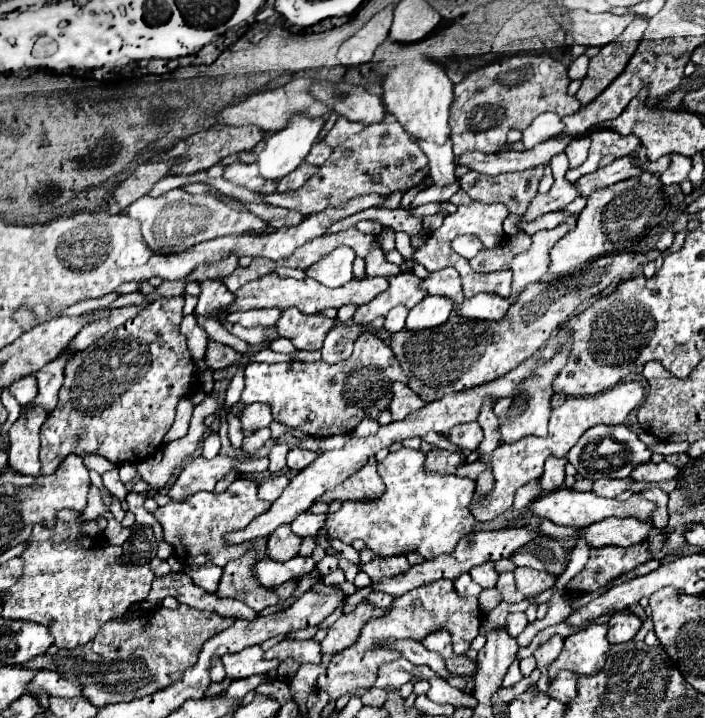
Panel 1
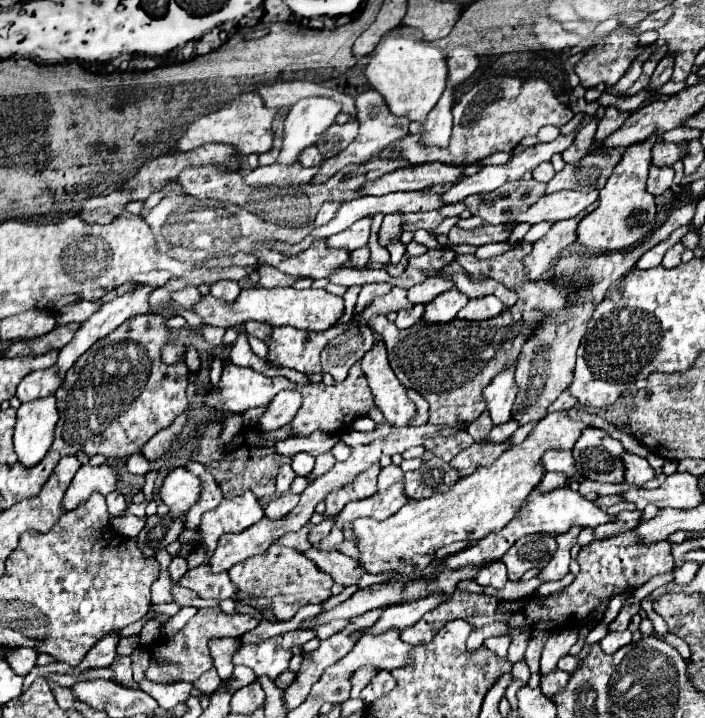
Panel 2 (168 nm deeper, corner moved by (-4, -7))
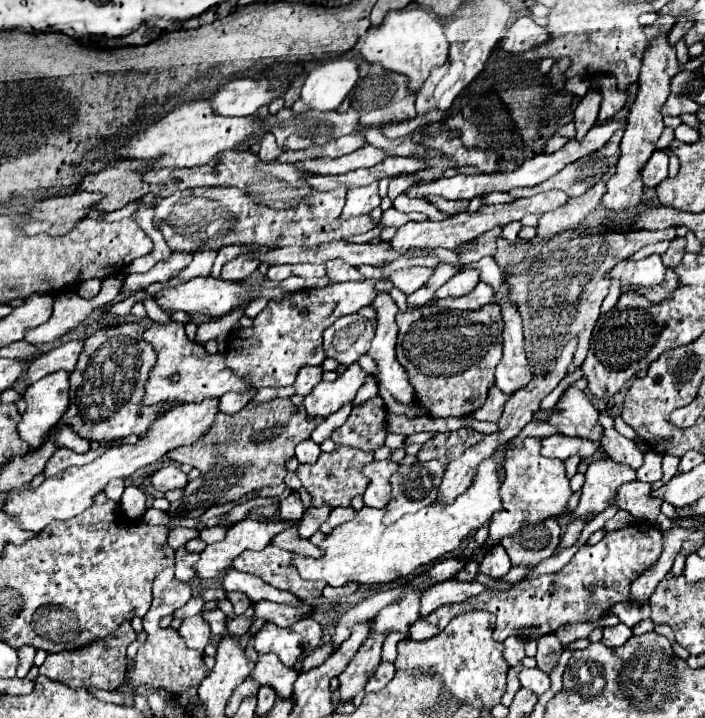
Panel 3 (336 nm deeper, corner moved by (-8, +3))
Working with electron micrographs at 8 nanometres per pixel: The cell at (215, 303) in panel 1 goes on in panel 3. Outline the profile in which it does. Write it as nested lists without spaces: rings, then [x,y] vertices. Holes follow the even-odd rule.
[[[239,255],[235,259],[231,259],[229,263],[223,265],[221,269],[221,279],[225,281],[243,281],[247,279],[255,269],[257,269],[257,261],[253,257],[247,255]]]

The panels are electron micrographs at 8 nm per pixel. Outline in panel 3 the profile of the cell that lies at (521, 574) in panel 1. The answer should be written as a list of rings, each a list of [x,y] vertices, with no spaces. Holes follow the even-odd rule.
[[[599,459],[589,463],[585,477],[581,499],[573,515],[575,519],[591,521],[615,501],[619,485],[635,481],[635,471],[629,465],[621,465],[611,459]]]

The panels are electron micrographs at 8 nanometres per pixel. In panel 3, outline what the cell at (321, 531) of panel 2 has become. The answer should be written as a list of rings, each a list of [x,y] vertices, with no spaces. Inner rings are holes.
[[[337,507],[337,509],[331,511],[331,515],[329,515],[329,519],[327,519],[327,525],[333,529],[333,527],[345,523],[345,521],[351,521],[353,517],[355,517],[353,507]]]

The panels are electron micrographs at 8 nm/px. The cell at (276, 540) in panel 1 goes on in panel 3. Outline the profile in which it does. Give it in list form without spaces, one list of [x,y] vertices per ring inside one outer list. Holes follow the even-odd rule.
[[[313,507],[313,509],[305,511],[305,515],[301,517],[301,521],[297,523],[299,535],[305,537],[305,539],[309,539],[321,527],[321,523],[327,521],[329,511],[331,511],[331,507]]]

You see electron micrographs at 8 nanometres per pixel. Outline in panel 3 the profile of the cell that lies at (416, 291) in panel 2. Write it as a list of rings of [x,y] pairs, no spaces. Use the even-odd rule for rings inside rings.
[[[409,267],[409,269],[395,271],[389,279],[405,295],[409,295],[409,293],[415,293],[417,289],[421,289],[421,285],[425,285],[425,281],[429,281],[431,275],[433,275],[433,269],[429,269],[429,267]]]

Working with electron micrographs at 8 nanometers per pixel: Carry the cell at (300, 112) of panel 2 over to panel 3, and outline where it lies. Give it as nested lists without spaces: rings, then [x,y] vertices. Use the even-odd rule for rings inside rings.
[[[349,59],[327,61],[315,67],[301,89],[301,101],[313,111],[333,111],[351,93],[359,79],[357,63]]]

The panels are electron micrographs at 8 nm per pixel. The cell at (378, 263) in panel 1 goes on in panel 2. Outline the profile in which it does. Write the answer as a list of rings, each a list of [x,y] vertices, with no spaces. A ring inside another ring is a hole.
[[[371,233],[368,245],[370,247],[370,261],[378,264],[385,264],[390,260],[389,252],[378,243],[378,235]]]

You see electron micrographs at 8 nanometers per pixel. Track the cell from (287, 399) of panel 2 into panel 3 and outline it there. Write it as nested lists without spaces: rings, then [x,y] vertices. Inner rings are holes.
[[[303,367],[293,383],[293,389],[297,395],[307,397],[311,393],[311,389],[321,381],[321,367]]]

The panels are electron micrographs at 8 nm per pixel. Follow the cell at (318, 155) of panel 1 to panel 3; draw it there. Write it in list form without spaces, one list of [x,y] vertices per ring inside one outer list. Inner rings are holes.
[[[289,135],[287,141],[285,141],[285,147],[297,151],[297,149],[307,149],[309,145],[313,145],[313,141],[309,141],[307,137],[301,137],[301,135]]]

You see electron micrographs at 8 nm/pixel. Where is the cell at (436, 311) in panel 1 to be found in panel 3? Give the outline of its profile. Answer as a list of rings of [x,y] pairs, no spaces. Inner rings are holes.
[[[465,269],[465,271],[459,271],[455,277],[451,277],[441,289],[437,289],[435,297],[445,299],[445,297],[467,295],[469,291],[475,289],[477,283],[479,283],[479,273],[475,269]]]

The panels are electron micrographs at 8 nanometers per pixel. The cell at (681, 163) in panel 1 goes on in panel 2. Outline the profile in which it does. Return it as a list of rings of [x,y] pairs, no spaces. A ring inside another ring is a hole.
[[[649,167],[649,179],[647,179],[647,191],[651,195],[665,193],[673,183],[673,169],[671,167]]]

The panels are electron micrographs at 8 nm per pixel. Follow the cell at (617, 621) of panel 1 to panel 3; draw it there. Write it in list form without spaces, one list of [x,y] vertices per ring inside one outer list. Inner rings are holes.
[[[619,623],[619,625],[615,625],[615,627],[605,627],[605,631],[603,631],[603,643],[605,643],[607,647],[619,647],[619,645],[623,645],[631,635],[633,635],[633,631],[631,631],[625,623]]]

